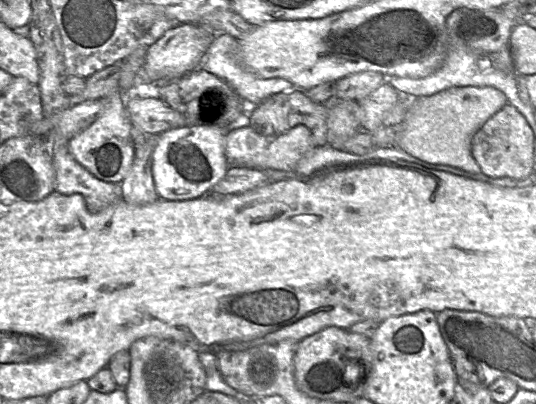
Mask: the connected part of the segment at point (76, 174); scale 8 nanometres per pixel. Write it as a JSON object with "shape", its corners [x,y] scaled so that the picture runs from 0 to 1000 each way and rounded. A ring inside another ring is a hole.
{"shape":[[[123,347],[103,349],[101,418],[101,473],[153,483],[168,525],[185,525],[229,493],[226,458],[187,446],[162,423],[134,386]]]}

